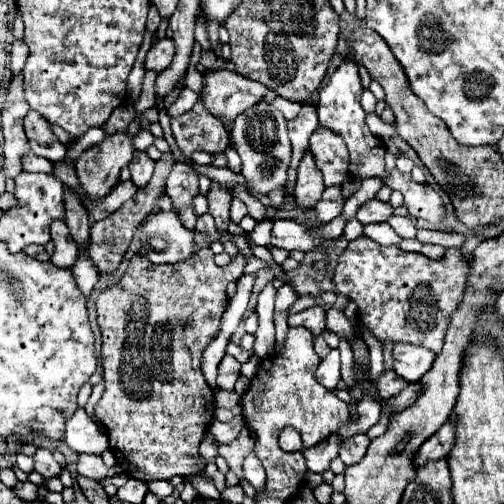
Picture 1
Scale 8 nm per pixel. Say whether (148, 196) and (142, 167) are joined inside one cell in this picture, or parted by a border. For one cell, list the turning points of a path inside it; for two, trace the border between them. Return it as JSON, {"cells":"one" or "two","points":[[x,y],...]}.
{"cells":"two","points":[[138,189],[145,188],[149,184],[149,181],[151,181],[155,170],[155,162]]}

